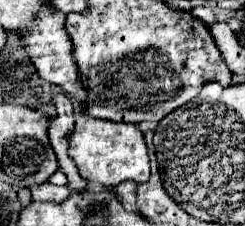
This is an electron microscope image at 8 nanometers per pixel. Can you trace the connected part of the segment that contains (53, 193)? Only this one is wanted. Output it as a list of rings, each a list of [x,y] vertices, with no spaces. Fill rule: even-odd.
[[[50,181],[42,185],[32,185],[30,191],[32,191],[34,201],[54,201],[54,203],[62,203],[70,195],[68,187],[58,187],[58,185],[52,185]]]

